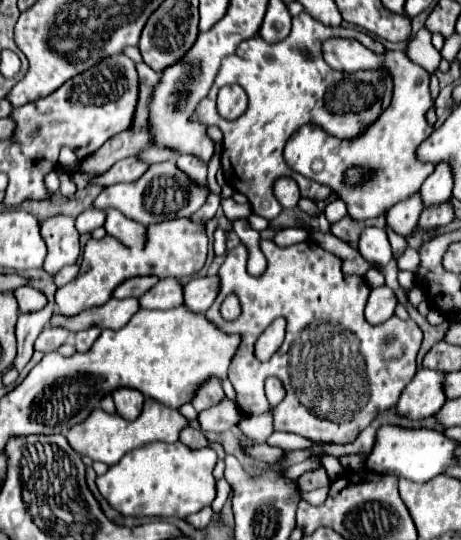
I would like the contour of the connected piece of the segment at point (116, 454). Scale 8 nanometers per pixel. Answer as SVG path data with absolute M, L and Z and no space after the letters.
M146 399L142 413L136 421L126 421L118 413L106 413L102 409L94 409L88 415L88 421L82 421L80 425L74 425L68 429L66 439L74 451L80 455L88 455L92 461L102 461L106 465L116 465L128 451L142 447L152 441L164 441L164 443L176 443L180 437L180 431L186 429L190 423L188 419L170 407L160 405L156 399Z

